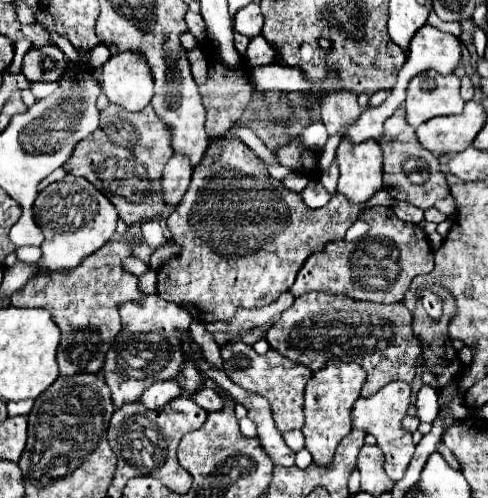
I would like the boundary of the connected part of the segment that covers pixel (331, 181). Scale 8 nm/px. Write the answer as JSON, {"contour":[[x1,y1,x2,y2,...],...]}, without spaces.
{"contour":[[333,162,325,172,321,172,321,184,323,184,323,188,333,196,335,192,337,192,337,180,339,180,339,170,337,170,337,164]]}

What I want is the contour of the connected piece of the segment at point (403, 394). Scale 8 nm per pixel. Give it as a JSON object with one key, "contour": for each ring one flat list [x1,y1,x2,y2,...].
{"contour":[[389,382,377,394,373,394,369,398,359,398,351,412,353,428,365,430,367,434,373,434,377,438,377,446,381,446,381,450,385,454,385,472,393,480,401,480,405,476,405,470,407,470,407,466,413,458,413,450,415,450,411,432,407,432,401,424,403,418,407,416,409,402,411,402,411,386,405,382]]}

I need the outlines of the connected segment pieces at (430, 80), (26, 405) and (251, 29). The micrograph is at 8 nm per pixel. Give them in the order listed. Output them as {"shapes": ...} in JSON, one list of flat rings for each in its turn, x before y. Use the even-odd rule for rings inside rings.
{"shapes":[[[427,70,427,74,417,74,407,86,405,110,407,122,411,126,419,126,421,122,441,114,459,114,463,110,463,98,459,94,459,76,443,76,435,70]],[[23,400,23,402,7,402,7,410,9,416,17,416,17,414,29,414,33,408,33,400]],[[251,2,243,10,239,10,239,14,235,14,235,30,239,34,253,38,261,34,261,28,263,28,263,16,257,2]]]}

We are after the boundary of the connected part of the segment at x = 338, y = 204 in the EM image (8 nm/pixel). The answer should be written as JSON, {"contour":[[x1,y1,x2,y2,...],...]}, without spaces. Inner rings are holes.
{"contour":[[211,138,203,162,193,170,193,180,187,194,183,196,175,212,171,212,171,216,167,218,171,240,181,246,181,254,171,258,157,270,157,294,163,300,177,302,203,324,217,320,227,322,237,314,237,308,259,308,271,304,281,292,289,290,305,258,317,252,317,248,321,250,327,242,341,240,347,232,347,226,357,220,357,214,361,210,373,206,390,207,393,202,394,198,383,188,361,208,347,202,343,194,335,194,327,206,313,210,303,202,301,192,293,192,285,188,283,182,273,180,259,156,239,138]]}

